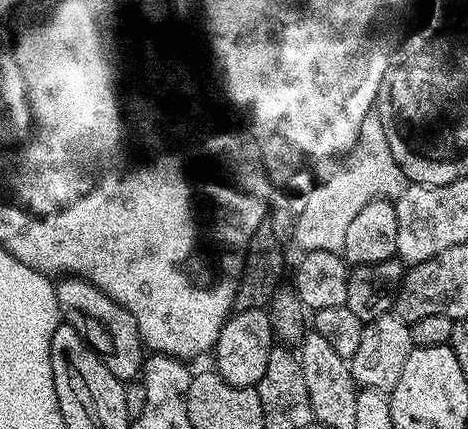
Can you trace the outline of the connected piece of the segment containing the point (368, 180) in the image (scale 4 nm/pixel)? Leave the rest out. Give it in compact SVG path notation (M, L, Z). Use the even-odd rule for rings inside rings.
M378 112L365 116L365 121L361 124L361 136L357 136L357 144L353 144L351 151L332 166L335 167L323 179L320 177L316 181L306 207L295 219L293 242L300 246L300 251L340 253L345 244L345 231L357 217L357 212L361 212L361 208L365 208L370 202L398 198L409 184L407 173L396 166L393 152L389 152L385 124L381 124Z

